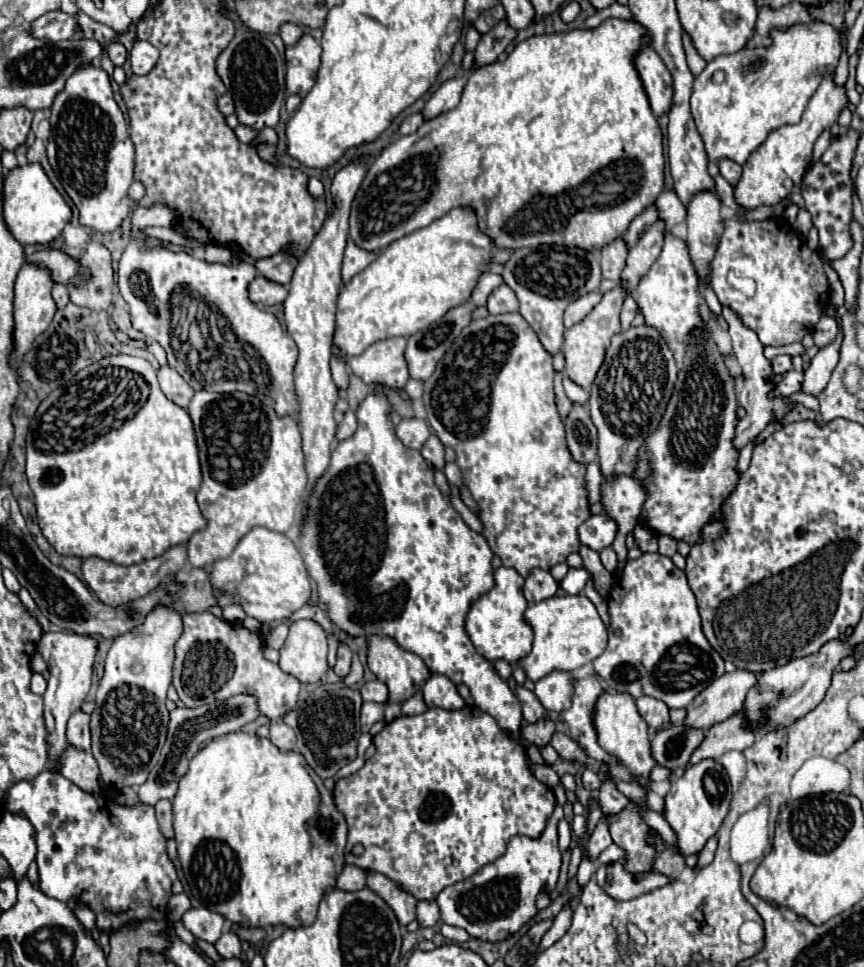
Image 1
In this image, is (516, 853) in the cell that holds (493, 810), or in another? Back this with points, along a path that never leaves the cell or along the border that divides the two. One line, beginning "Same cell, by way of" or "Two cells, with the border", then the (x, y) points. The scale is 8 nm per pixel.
Two cells, with the border (480, 870), (484, 865), (494, 863), (494, 861), (497, 861), (506, 853), (507, 844), (510, 842), (510, 839), (517, 836), (539, 839), (546, 825)

